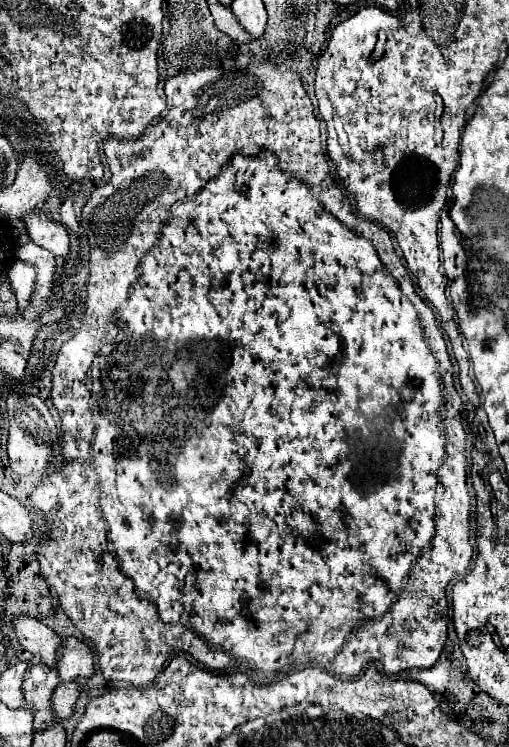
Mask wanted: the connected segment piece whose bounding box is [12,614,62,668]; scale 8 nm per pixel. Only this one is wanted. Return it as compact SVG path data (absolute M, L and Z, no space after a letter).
M26 614L12 616L12 624L16 638L24 646L24 650L36 652L40 660L52 668L56 664L56 650L62 646L58 634L48 626L44 626L40 620L30 618Z

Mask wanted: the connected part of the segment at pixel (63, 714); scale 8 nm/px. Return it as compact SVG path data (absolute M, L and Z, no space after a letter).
M60 682L56 686L56 692L52 694L52 710L56 712L56 718L64 720L68 716L72 716L72 710L74 710L74 704L78 700L78 694L80 694L80 684L78 682Z

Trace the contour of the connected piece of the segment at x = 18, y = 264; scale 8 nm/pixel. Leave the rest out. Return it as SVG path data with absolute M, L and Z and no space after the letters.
M14 260L8 266L8 278L10 278L10 284L16 284L16 298L20 306L26 306L30 300L30 294L34 290L34 276L36 276L34 266L22 260Z

